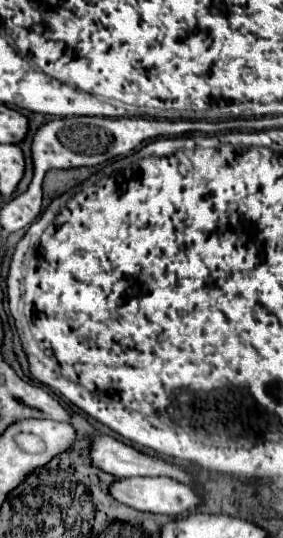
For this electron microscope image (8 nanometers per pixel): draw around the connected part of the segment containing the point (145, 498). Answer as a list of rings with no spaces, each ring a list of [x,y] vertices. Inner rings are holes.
[[[124,477],[112,481],[112,497],[138,511],[182,515],[192,511],[200,499],[188,485],[170,481],[168,477]]]

